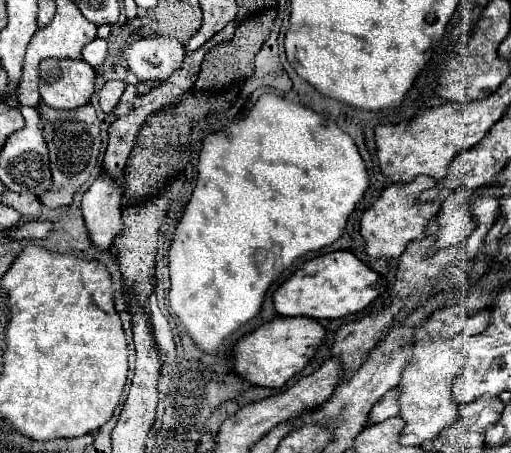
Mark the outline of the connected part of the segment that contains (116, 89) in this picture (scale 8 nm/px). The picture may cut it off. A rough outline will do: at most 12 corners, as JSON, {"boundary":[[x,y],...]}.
{"boundary":[[111,80],[99,90],[99,104],[113,114],[125,82]]}

